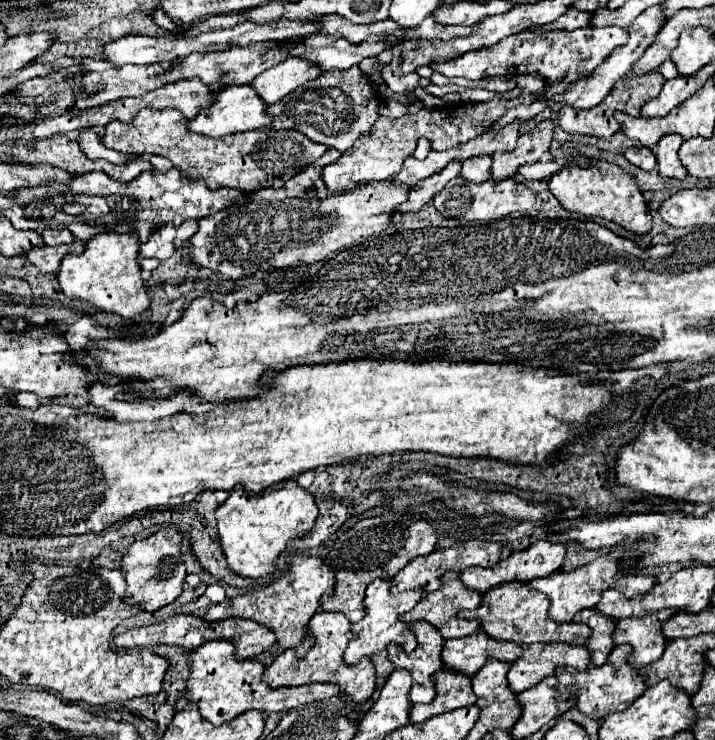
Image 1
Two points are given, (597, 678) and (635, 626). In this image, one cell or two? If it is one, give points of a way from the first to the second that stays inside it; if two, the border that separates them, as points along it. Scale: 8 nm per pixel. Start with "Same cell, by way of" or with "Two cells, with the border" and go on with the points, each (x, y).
Two cells, with the border (617, 646), (623, 644), (631, 645), (632, 654), (630, 662), (635, 668), (639, 668), (642, 670)

